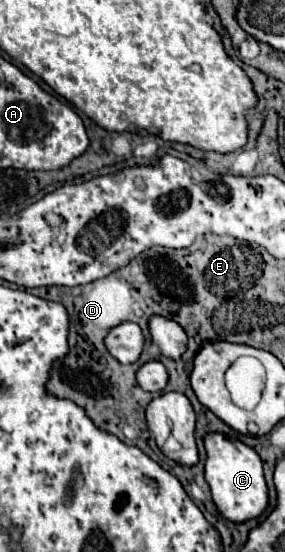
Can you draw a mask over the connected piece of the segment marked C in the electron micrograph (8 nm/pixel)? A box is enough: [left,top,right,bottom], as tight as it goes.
[205,433,269,523]

